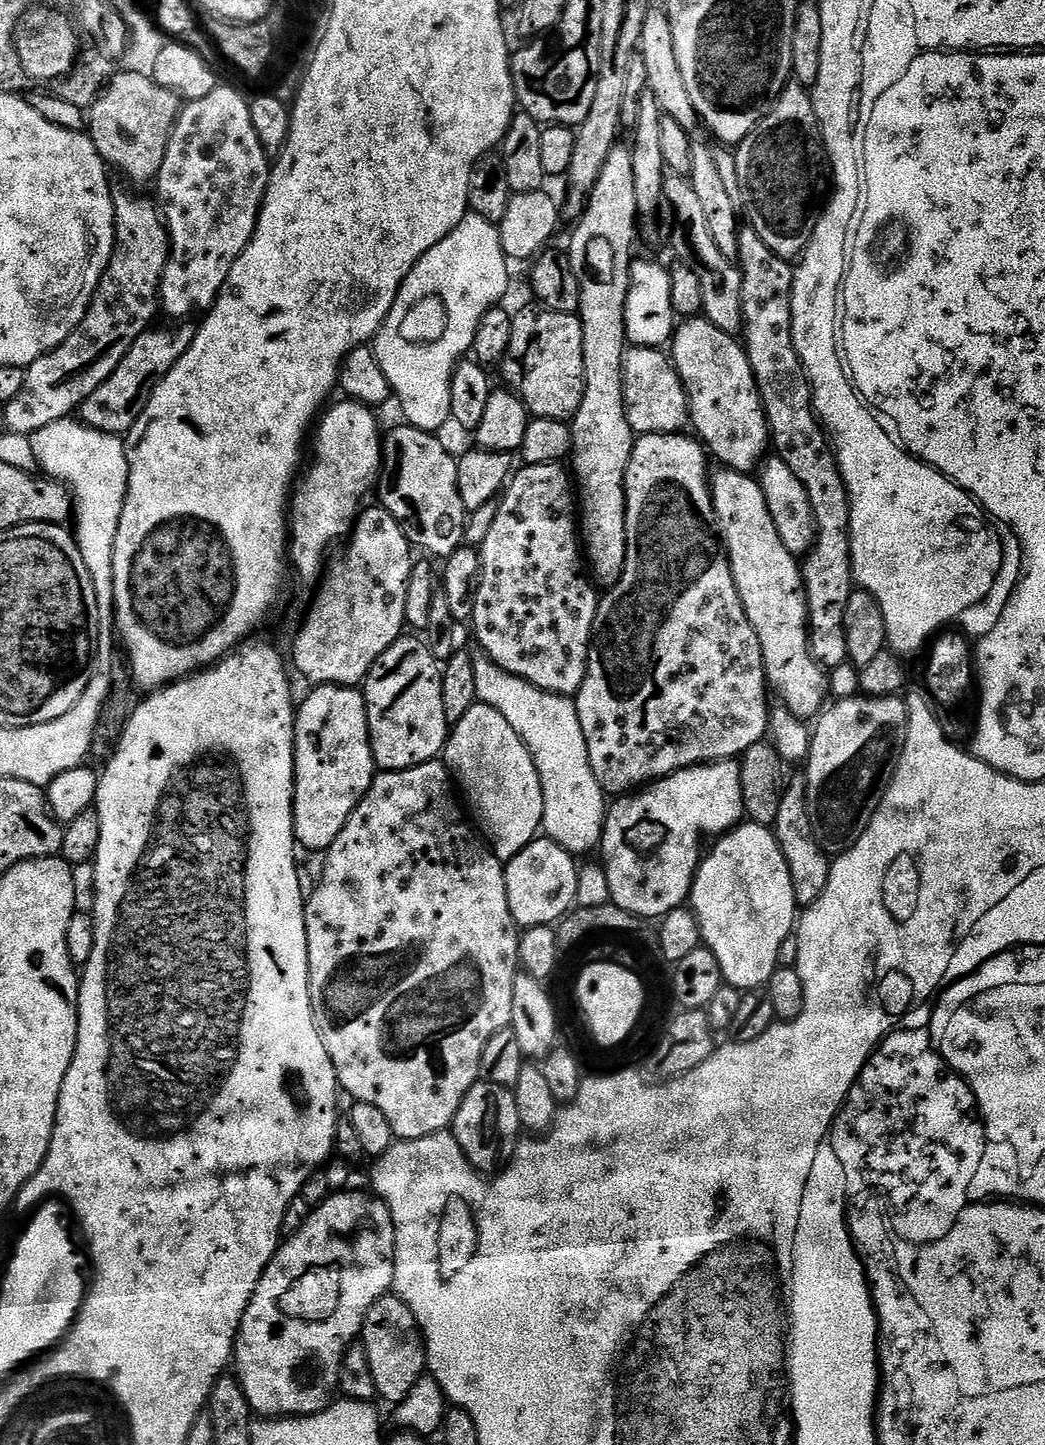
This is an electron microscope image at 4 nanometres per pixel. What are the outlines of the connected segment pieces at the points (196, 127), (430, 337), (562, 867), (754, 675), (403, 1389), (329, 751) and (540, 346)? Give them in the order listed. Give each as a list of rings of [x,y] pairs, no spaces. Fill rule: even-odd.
[[[217,86],[213,92],[206,94],[206,98],[198,98],[183,105],[182,111],[176,117],[176,124],[172,127],[172,133],[168,139],[168,145],[164,151],[162,158],[162,166],[160,171],[156,173],[154,187],[156,187],[155,203],[158,205],[164,226],[168,231],[168,264],[164,268],[162,274],[162,282],[160,283],[160,308],[168,316],[173,316],[173,321],[180,322],[185,318],[192,318],[195,312],[199,314],[207,313],[212,303],[218,298],[218,294],[222,290],[222,286],[226,282],[226,278],[230,278],[230,270],[234,266],[234,262],[238,262],[238,258],[242,254],[242,250],[246,250],[246,246],[250,242],[250,238],[256,229],[256,223],[260,217],[260,208],[264,205],[264,195],[268,189],[268,177],[270,175],[270,156],[265,152],[262,142],[258,142],[258,134],[254,134],[254,122],[250,122],[250,110],[248,109],[249,101],[244,100],[244,96],[240,92],[235,92],[232,88],[224,88]]]
[[[469,214],[462,218],[462,222],[458,222],[458,226],[454,226],[454,230],[450,230],[450,234],[446,234],[446,238],[442,238],[442,242],[438,242],[438,246],[434,246],[428,253],[421,258],[414,266],[414,270],[410,270],[410,274],[402,282],[402,286],[398,290],[398,298],[394,302],[394,306],[390,310],[390,314],[386,318],[386,322],[378,330],[374,341],[374,353],[377,358],[378,366],[386,376],[389,382],[391,395],[394,400],[400,403],[400,412],[405,416],[407,427],[417,428],[423,432],[435,433],[440,426],[445,425],[446,420],[452,418],[451,414],[451,378],[455,373],[455,368],[460,361],[471,353],[472,343],[474,342],[474,334],[478,334],[478,322],[482,322],[482,314],[486,314],[486,310],[497,307],[501,303],[500,300],[508,292],[508,267],[510,261],[502,250],[502,242],[500,241],[500,229],[495,224],[491,224],[486,218]]]
[[[537,838],[526,845],[514,859],[507,861],[504,877],[510,902],[510,914],[521,929],[543,924],[555,925],[563,920],[576,904],[577,861],[572,853],[558,846],[553,840]]]
[[[650,434],[640,436],[633,443],[630,462],[624,479],[626,494],[626,566],[620,581],[603,593],[596,606],[596,621],[592,627],[592,645],[588,647],[588,669],[580,691],[576,693],[576,713],[585,735],[586,750],[589,751],[590,770],[605,794],[619,798],[641,786],[647,786],[664,776],[696,764],[711,764],[713,760],[738,758],[750,746],[761,743],[770,732],[770,685],[764,675],[764,655],[746,618],[738,586],[734,586],[734,574],[730,570],[728,553],[716,526],[716,511],[712,505],[712,485],[708,472],[709,453],[699,439],[688,434]]]
[[[395,1294],[374,1302],[364,1319],[362,1343],[366,1358],[370,1358],[370,1374],[374,1374],[377,1397],[381,1401],[384,1399],[388,1406],[400,1404],[402,1398],[410,1394],[414,1382],[426,1372],[426,1341],[414,1314],[410,1314],[410,1306]]]
[[[322,684],[311,689],[312,693],[305,698],[304,701],[299,701],[296,709],[296,737],[294,738],[294,762],[296,763],[296,785],[294,786],[294,802],[292,803],[292,817],[294,818],[294,830],[296,831],[296,842],[301,848],[308,848],[311,852],[324,852],[331,848],[332,844],[338,838],[338,834],[342,834],[342,830],[346,826],[346,822],[350,818],[350,814],[354,814],[354,810],[362,802],[362,798],[370,790],[372,780],[378,775],[378,769],[376,767],[376,759],[372,753],[372,739],[370,738],[370,730],[368,729],[368,715],[366,714],[366,702],[364,701],[363,691],[359,687],[353,686],[351,688],[344,688],[341,684]]]
[[[516,312],[510,350],[502,361],[503,383],[519,396],[533,417],[571,421],[584,397],[582,321],[570,312]]]

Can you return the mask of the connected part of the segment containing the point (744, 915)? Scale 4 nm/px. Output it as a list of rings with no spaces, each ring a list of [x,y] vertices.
[[[741,823],[731,832],[725,832],[713,844],[716,845],[709,852],[707,849],[696,870],[690,907],[698,918],[703,947],[709,948],[714,958],[718,958],[724,984],[739,990],[760,990],[775,974],[778,950],[782,942],[793,935],[798,923],[798,905],[794,882],[790,878],[790,866],[786,866],[786,858],[778,846],[775,831],[762,824]]]

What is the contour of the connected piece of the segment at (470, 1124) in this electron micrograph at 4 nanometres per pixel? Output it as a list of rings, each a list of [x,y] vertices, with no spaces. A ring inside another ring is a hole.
[[[478,1082],[466,1094],[466,1098],[462,1098],[450,1131],[477,1172],[492,1174],[503,1169],[511,1160],[522,1136],[515,1091],[497,1084]]]

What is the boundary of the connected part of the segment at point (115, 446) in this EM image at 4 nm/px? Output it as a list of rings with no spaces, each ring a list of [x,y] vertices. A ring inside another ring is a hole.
[[[76,418],[50,422],[50,426],[42,426],[42,430],[32,433],[31,439],[39,471],[65,485],[72,497],[76,545],[82,554],[82,562],[86,562],[90,582],[94,582],[98,617],[101,621],[111,621],[114,616],[114,538],[118,538],[118,522],[128,493],[124,440],[117,433],[99,432]]]

